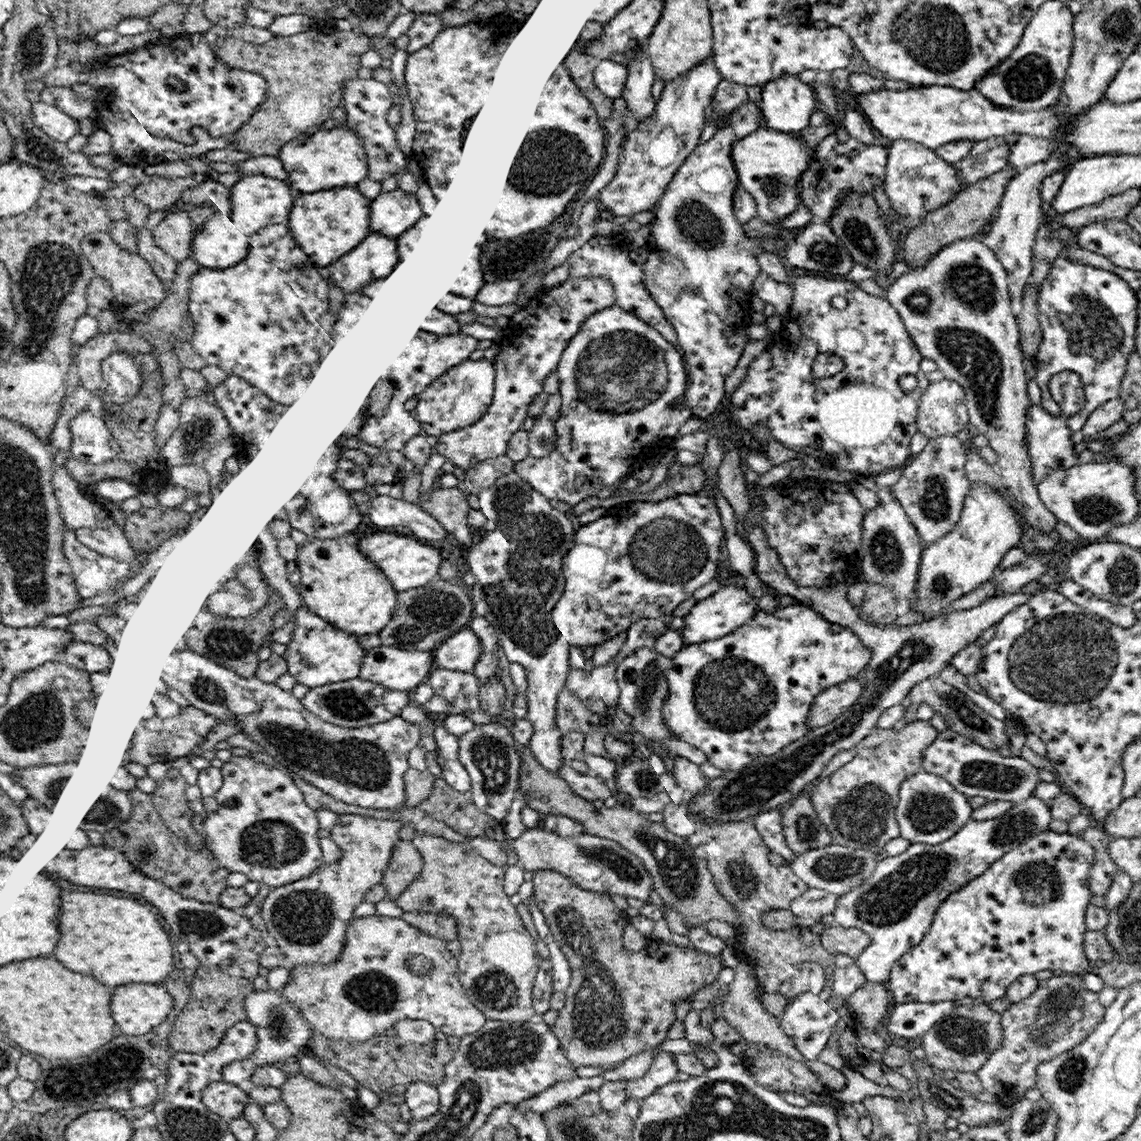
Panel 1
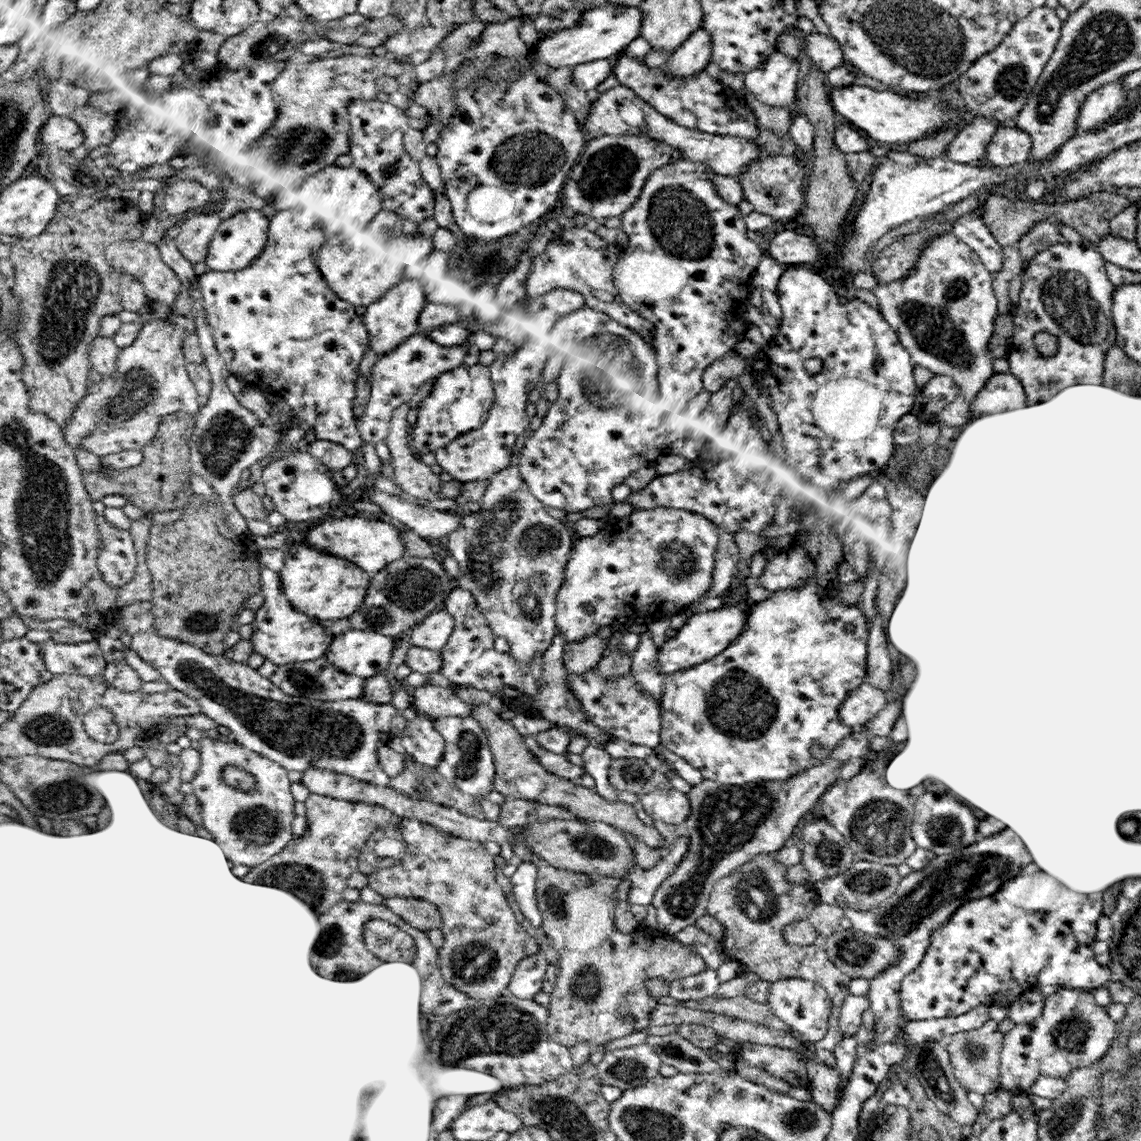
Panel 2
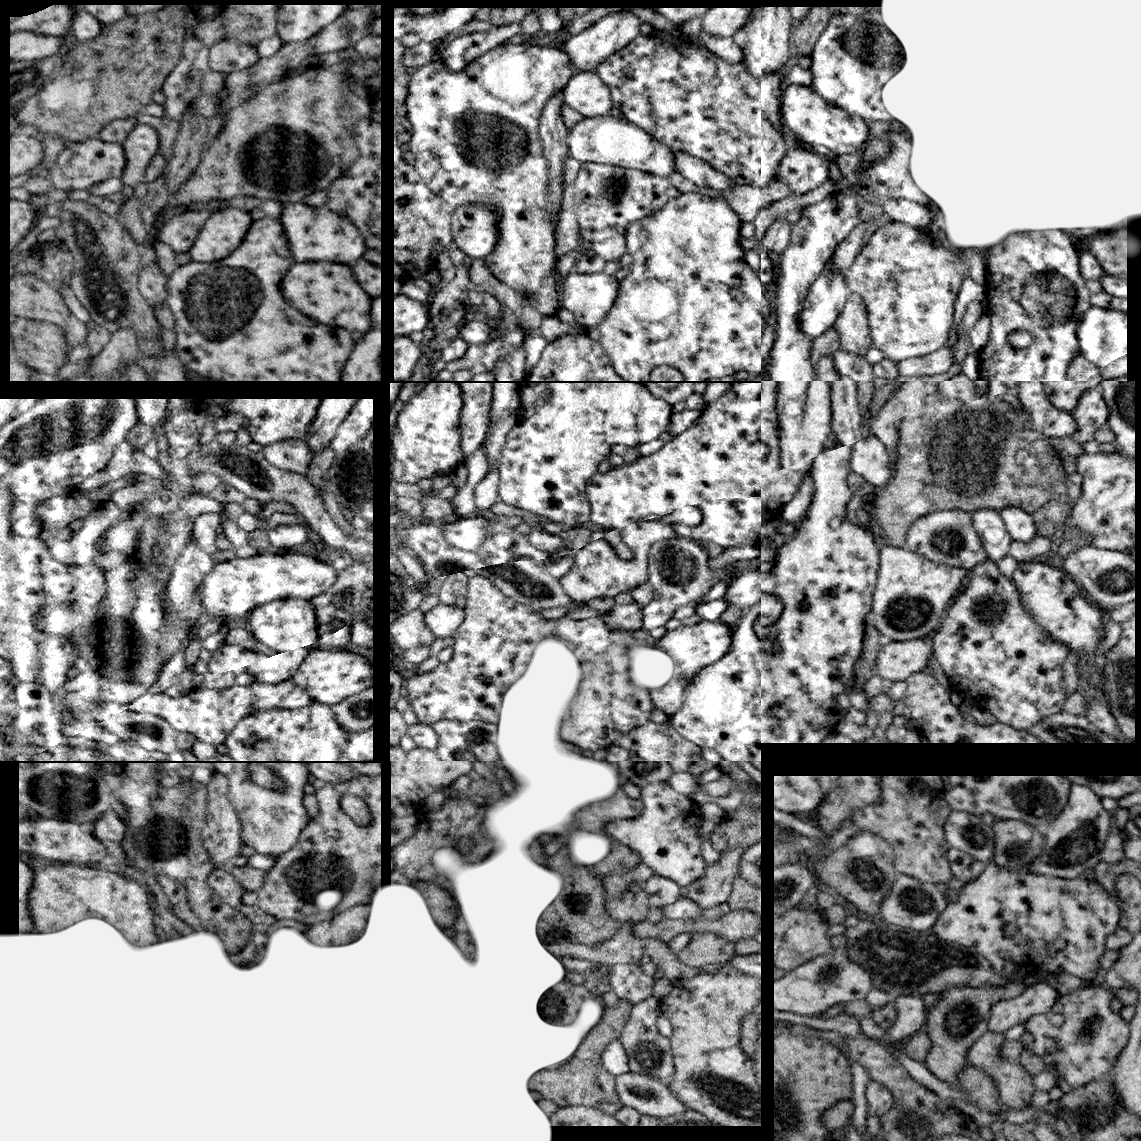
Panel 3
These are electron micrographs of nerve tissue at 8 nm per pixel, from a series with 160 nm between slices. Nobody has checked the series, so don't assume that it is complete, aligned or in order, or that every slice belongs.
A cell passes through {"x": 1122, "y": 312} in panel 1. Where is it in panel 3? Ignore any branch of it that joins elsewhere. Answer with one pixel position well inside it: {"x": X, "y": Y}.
{"x": 1034, "y": 275}

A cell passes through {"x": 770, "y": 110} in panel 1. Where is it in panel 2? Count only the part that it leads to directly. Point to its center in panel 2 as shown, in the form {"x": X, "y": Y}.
{"x": 775, "y": 82}

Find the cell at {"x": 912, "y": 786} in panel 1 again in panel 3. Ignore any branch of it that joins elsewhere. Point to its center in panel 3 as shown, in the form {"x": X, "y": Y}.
{"x": 966, "y": 832}

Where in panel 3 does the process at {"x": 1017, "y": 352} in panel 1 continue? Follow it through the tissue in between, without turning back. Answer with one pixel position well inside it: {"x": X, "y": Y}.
{"x": 910, "y": 285}

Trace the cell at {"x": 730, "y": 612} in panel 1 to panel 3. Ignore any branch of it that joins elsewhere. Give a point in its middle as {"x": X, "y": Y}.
{"x": 679, "y": 654}

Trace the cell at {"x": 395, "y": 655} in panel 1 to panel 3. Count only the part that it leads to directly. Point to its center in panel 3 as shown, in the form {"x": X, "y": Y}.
{"x": 328, "y": 676}

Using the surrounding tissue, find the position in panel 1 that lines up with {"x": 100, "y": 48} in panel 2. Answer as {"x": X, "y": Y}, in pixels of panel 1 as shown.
{"x": 74, "y": 20}

